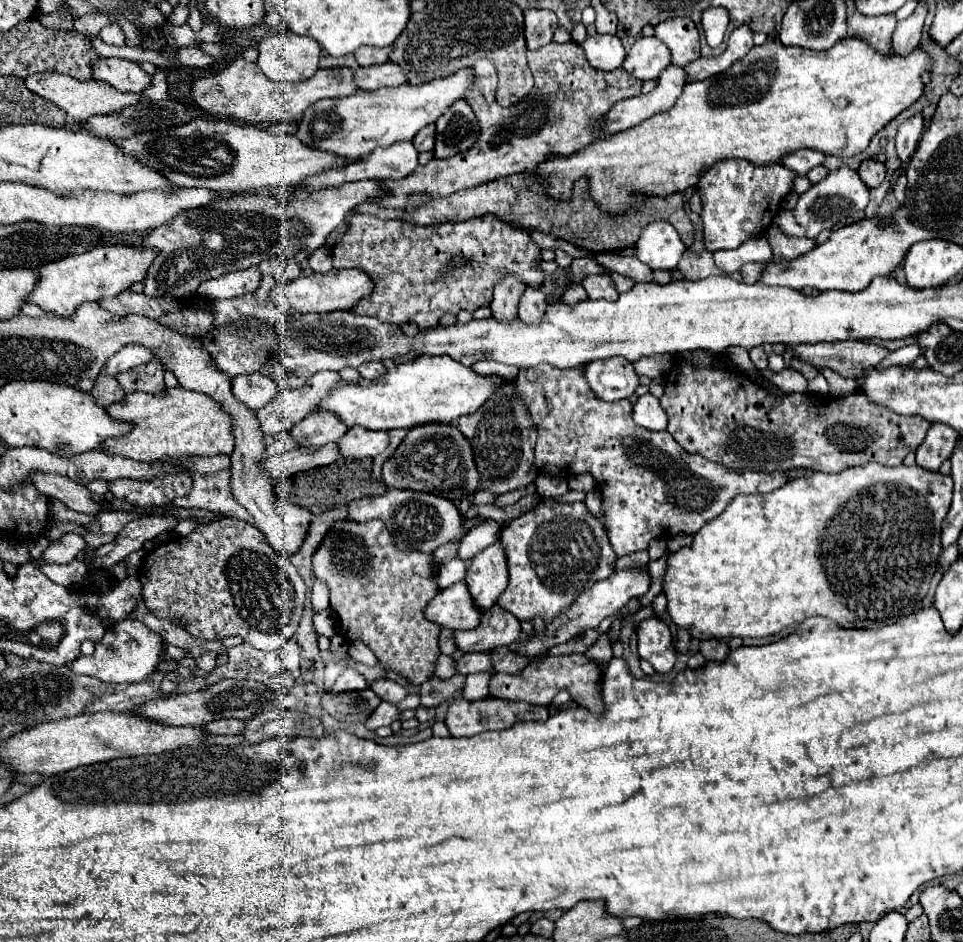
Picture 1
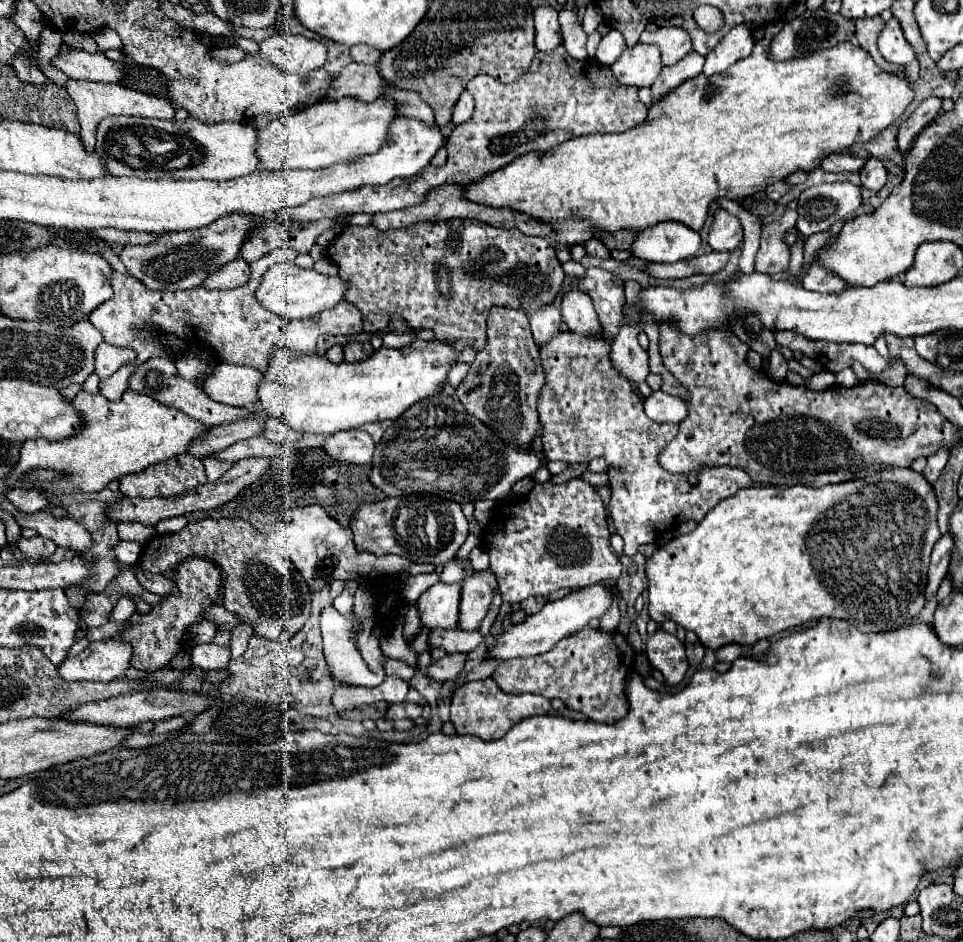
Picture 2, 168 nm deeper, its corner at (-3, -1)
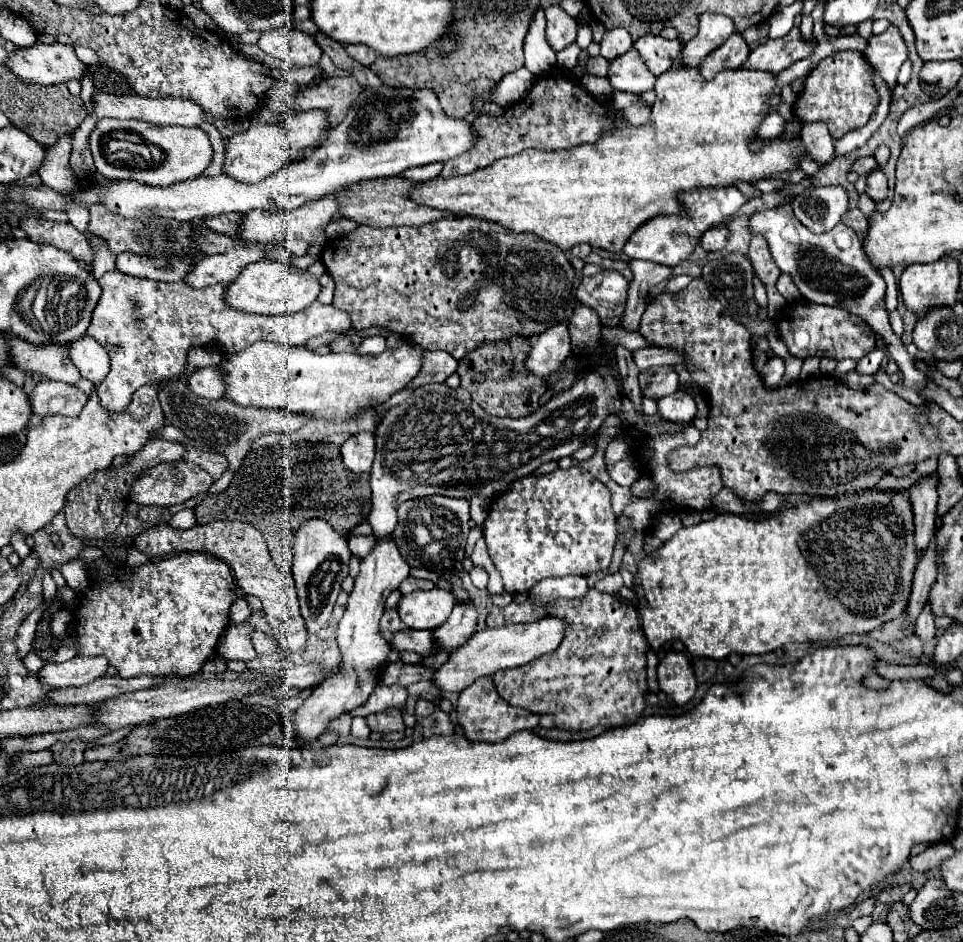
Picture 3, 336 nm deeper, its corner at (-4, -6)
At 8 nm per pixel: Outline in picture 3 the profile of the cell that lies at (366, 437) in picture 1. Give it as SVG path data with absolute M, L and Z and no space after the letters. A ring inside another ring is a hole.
M357 433L351 435L341 445L341 457L349 471L353 473L369 473L375 455L375 437L373 433Z

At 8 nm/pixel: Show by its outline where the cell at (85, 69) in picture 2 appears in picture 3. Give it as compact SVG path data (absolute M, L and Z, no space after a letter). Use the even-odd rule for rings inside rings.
M35 43L31 47L23 47L9 57L7 67L17 77L39 85L55 85L81 79L87 73L85 65L77 59L73 45L63 43Z

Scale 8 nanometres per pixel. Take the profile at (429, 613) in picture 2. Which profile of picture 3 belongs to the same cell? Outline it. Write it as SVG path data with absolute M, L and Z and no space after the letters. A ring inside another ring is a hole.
M433 587L431 591L415 591L399 601L397 611L401 621L411 629L435 629L449 619L455 605L451 591Z

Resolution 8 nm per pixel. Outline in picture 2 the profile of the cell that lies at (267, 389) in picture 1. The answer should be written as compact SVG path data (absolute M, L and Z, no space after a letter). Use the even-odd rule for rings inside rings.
M218 362L214 366L214 372L204 380L202 390L216 402L252 408L254 386L258 384L258 378L262 378L262 372L256 368Z

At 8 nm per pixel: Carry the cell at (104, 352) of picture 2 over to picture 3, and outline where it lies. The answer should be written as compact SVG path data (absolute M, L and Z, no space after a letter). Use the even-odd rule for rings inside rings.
M83 337L79 341L73 341L69 355L71 361L77 365L77 369L81 371L83 379L89 379L95 385L99 385L103 377L107 377L109 355L93 337Z

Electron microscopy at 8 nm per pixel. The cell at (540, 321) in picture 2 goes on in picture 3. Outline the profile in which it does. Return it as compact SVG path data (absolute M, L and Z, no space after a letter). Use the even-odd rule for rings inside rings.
M565 325L549 327L533 341L533 349L527 357L527 369L539 377L553 373L571 355L569 331Z

